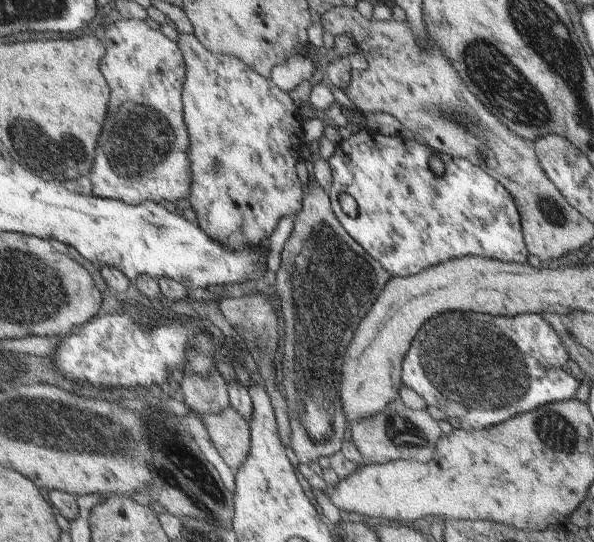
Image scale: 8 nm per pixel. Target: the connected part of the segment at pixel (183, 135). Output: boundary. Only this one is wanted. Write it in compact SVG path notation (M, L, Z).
M120 19L113 24L107 26L105 31L104 43L107 45L107 53L102 59L102 69L104 76L111 85L110 112L108 112L108 120L104 126L104 136L99 138L98 151L95 156L95 166L92 172L88 175L92 184L92 194L97 197L104 197L107 199L116 199L124 201L125 203L136 205L145 202L158 203L162 200L175 204L180 198L186 199L190 190L189 184L189 160L187 159L188 135L183 119L181 90L185 79L185 64L179 48L176 48L174 42L170 42L168 38L164 38L158 30L154 30L154 26L150 28L148 22L138 19Z

